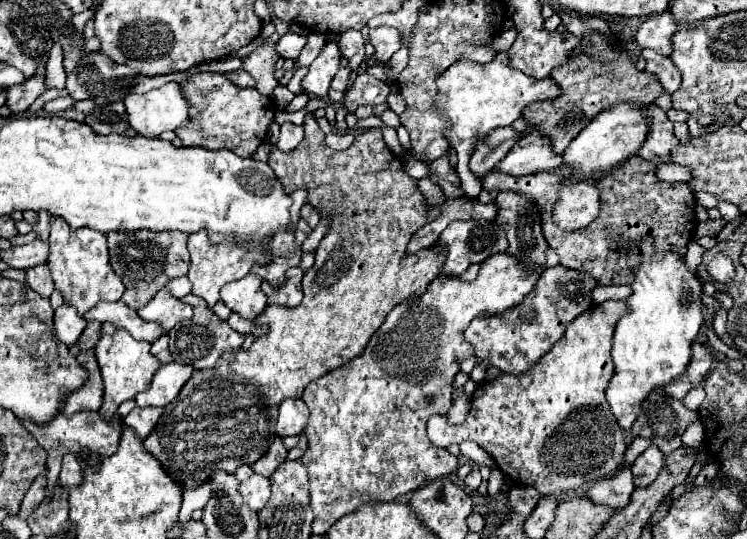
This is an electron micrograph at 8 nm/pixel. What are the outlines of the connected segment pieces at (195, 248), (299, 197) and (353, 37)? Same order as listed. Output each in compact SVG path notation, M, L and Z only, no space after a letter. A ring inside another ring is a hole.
M199 231L199 233L189 235L187 247L189 247L189 255L191 255L189 273L187 273L187 279L193 285L191 293L197 295L197 297L203 297L207 301L209 309L213 309L215 303L219 301L219 289L223 285L231 283L233 279L237 281L237 279L245 277L253 265L265 265L269 261L267 241L259 249L255 249L255 251L245 251L245 249L241 249L235 243L229 243L229 241L221 243L221 245L211 245L209 239L207 239L207 233Z
M301 187L299 191L293 191L291 193L291 199L293 199L293 205L291 205L291 227L295 227L297 225L297 221L299 221L299 209L301 209L301 205L305 203L305 199L307 199L307 191L305 191L305 187Z
M349 29L341 35L339 41L339 49L343 53L343 57L349 61L351 69L357 69L363 59L365 59L365 49L363 49L363 35L357 29Z

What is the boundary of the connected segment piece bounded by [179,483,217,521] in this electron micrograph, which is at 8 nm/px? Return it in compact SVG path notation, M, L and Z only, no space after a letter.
M205 483L197 489L187 489L183 491L183 505L181 505L181 511L179 511L179 519L181 521L189 521L191 519L191 513L195 509L201 509L205 507L205 503L209 501L209 497L217 491L217 483Z

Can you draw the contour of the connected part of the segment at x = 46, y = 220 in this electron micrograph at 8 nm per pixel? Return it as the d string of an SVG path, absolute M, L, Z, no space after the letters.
M47 211L37 213L37 223L33 225L33 231L37 233L37 239L47 241L49 237L49 227L51 227L51 215Z

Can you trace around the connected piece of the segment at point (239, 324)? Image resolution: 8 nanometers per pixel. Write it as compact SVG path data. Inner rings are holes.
M231 313L231 315L229 315L229 319L227 319L227 323L229 323L229 327L233 327L235 331L239 331L239 333L243 333L243 335L253 335L255 339L257 339L257 337L261 337L261 335L265 333L265 329L263 329L263 327L255 325L253 321L243 319L243 317L241 317L241 315L237 315L237 313Z

